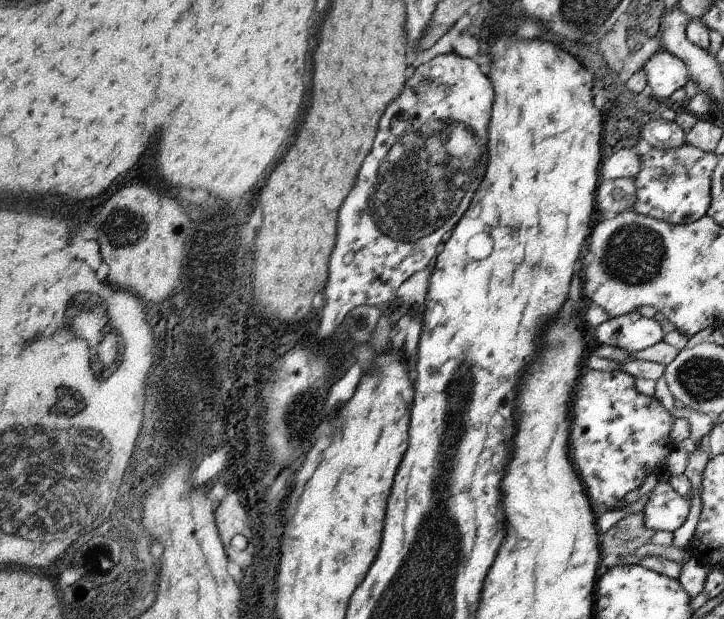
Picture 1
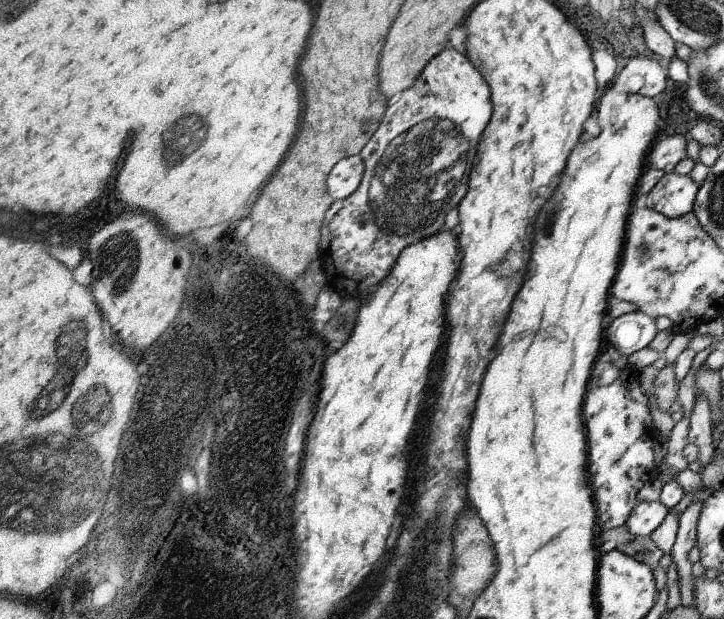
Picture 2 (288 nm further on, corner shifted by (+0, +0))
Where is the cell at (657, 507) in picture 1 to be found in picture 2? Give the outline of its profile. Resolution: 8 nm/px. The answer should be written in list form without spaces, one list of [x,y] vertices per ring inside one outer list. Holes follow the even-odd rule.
[[[659,500],[657,502],[641,502],[639,506],[633,508],[629,514],[625,526],[633,536],[647,538],[669,514],[669,508],[663,506]]]

